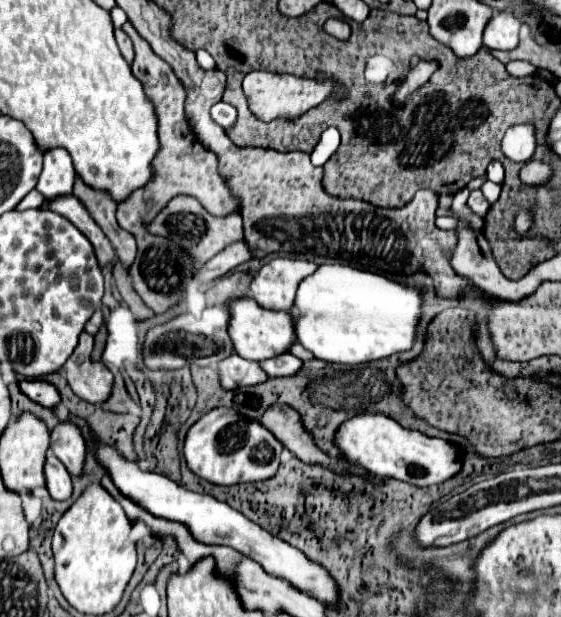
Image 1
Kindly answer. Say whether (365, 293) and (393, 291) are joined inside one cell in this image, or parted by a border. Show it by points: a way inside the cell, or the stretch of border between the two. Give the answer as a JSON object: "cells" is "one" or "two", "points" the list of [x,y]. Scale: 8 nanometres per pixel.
{"cells":"one","points":[[379,293]]}

